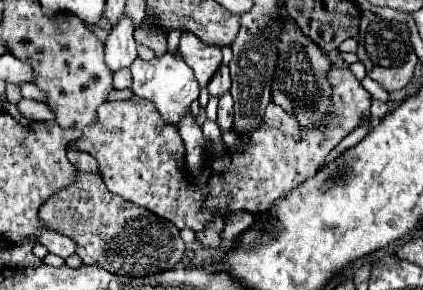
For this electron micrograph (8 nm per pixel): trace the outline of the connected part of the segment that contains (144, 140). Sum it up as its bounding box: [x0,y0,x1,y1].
[68,66,370,232]

